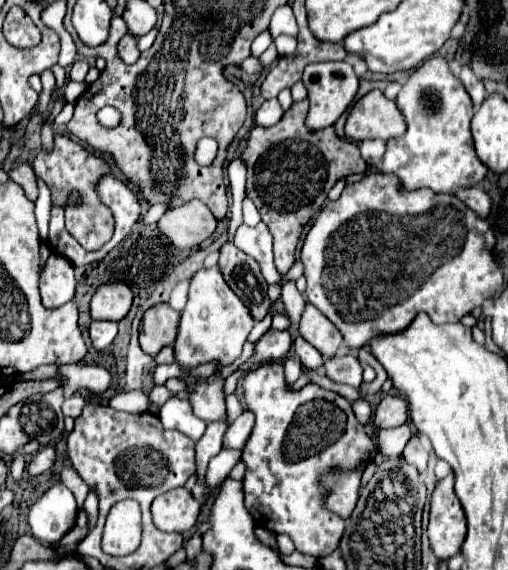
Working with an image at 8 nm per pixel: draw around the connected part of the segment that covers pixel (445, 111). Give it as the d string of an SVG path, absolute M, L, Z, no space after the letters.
M432 57L416 69L398 93L396 105L408 129L404 137L386 143L382 173L396 175L408 191L426 187L434 193L454 193L456 189L474 187L484 179L488 169L478 161L470 133L470 119L474 117L472 101L464 85L450 73L446 59Z

